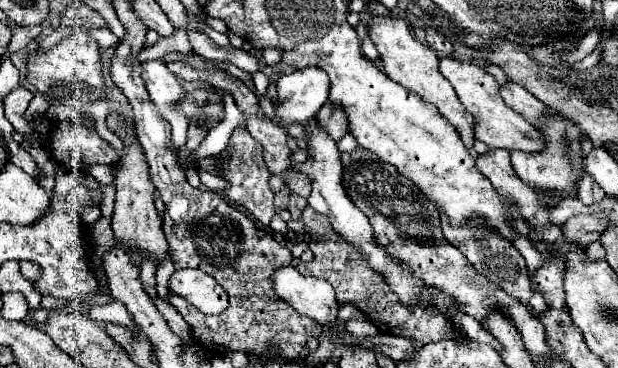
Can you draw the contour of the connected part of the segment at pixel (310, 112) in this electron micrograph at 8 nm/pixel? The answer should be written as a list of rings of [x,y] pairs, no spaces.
[[[307,67],[279,77],[279,103],[275,105],[281,125],[305,125],[317,115],[329,97],[329,77],[321,67]]]

